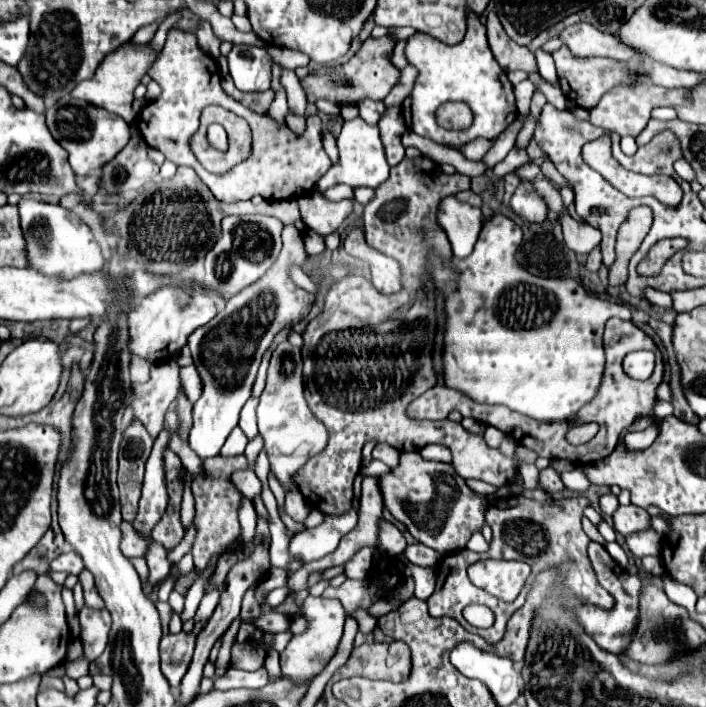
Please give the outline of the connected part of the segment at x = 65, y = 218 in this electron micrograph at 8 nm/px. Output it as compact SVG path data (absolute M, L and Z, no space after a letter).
M20 198L18 208L22 232L26 238L26 254L32 268L50 276L58 274L68 278L80 272L94 272L96 268L102 268L104 260L100 256L100 246L94 240L92 230L86 226L86 222L82 222L76 212L34 198Z

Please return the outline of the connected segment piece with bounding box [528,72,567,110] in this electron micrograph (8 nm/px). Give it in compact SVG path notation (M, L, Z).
M536 72L528 74L528 80L530 80L530 82L532 82L540 92L546 95L547 102L550 102L559 110L566 109L567 96L564 95L561 88L552 86L550 82L546 82L546 80L544 80L540 74L536 74Z

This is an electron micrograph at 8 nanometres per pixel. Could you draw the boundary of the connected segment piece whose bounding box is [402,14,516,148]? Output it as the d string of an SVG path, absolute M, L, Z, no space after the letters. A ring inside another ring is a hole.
M470 14L468 32L464 40L456 46L440 44L436 38L428 34L414 34L406 46L406 58L420 72L412 94L402 104L406 124L412 132L426 136L426 138L434 138L434 142L438 144L450 144L452 148L462 148L464 144L476 138L496 138L500 132L504 132L514 122L516 98L514 98L512 84L510 86L504 84L506 74L496 62L488 46L486 28L480 24L478 16ZM450 100L462 100L464 104L470 106L474 120L466 130L452 132L452 130L442 130L440 124L436 124L438 106Z

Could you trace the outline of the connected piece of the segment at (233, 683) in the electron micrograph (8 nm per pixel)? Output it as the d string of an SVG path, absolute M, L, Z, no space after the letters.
M230 666L224 676L214 680L214 688L216 690L226 690L226 688L262 688L264 684L268 684L266 668L260 668L256 672L246 672L246 670L238 670L238 668Z

